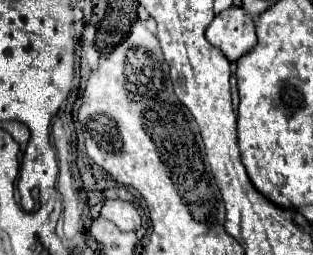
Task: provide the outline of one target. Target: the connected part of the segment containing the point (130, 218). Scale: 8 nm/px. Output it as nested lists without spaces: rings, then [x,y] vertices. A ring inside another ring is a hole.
[[[107,199],[101,209],[101,217],[115,223],[121,231],[139,231],[143,225],[137,207],[121,199],[115,199],[115,201]]]

